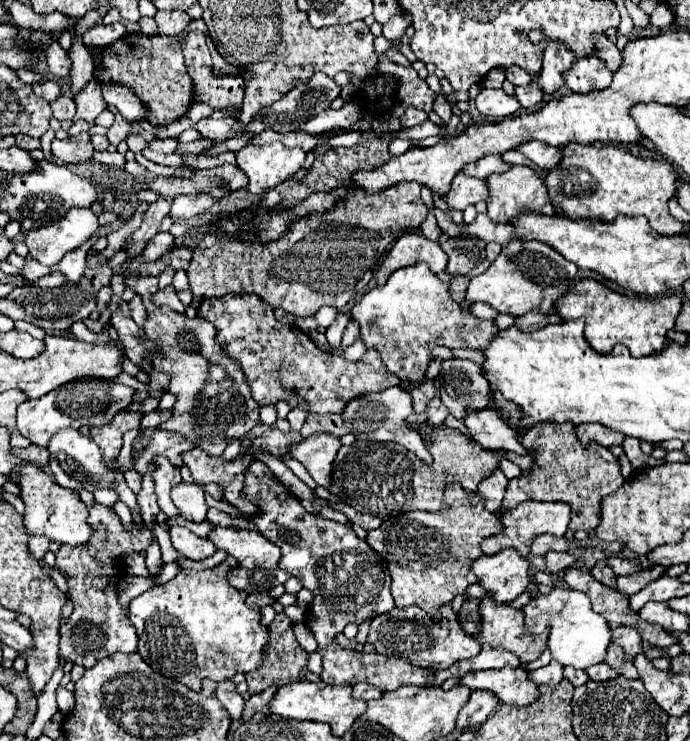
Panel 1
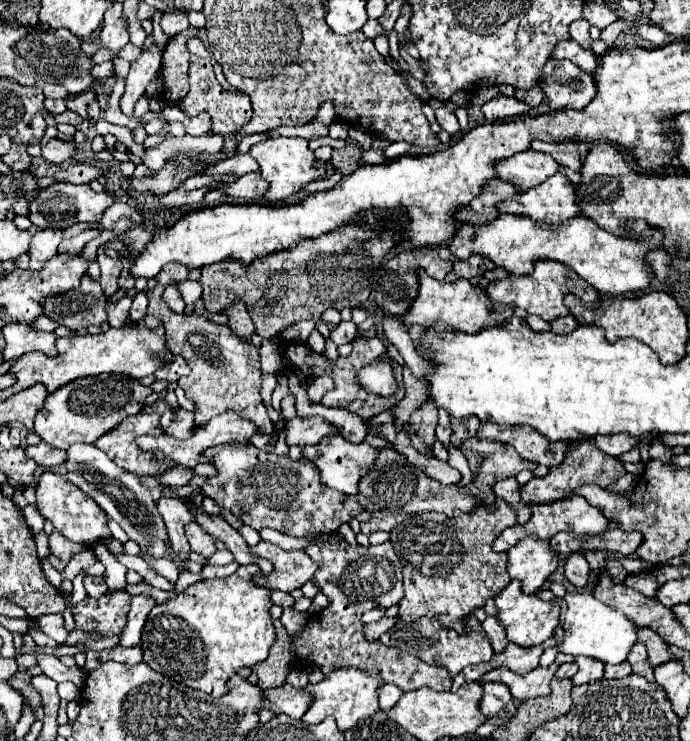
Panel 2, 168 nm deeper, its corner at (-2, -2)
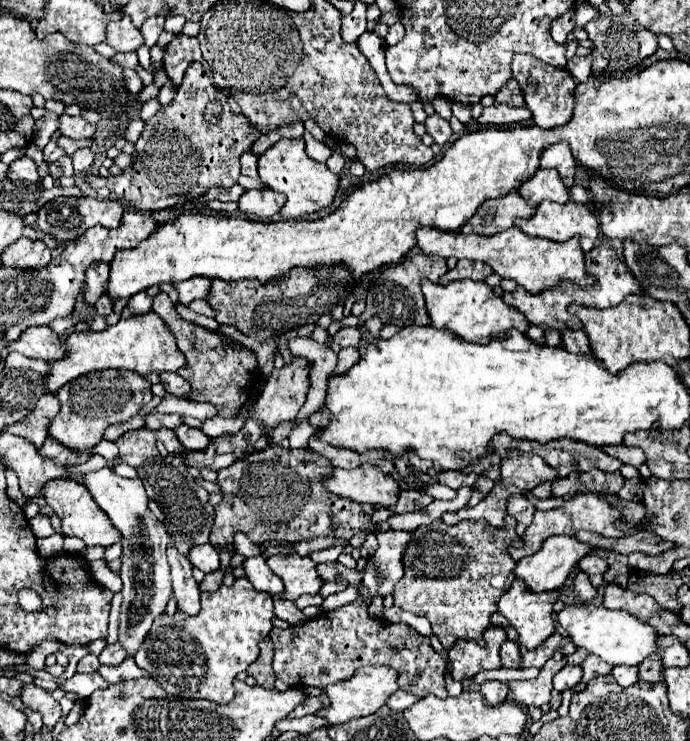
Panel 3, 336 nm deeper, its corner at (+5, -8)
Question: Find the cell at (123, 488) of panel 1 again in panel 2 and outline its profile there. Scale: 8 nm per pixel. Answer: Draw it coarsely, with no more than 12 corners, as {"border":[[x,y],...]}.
{"border":[[170,559],[154,561],[158,575],[172,585],[178,581],[176,565]]}

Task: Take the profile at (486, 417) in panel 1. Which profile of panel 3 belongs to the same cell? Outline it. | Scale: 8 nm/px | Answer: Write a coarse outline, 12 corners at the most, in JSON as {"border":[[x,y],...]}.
{"border":[[493,439],[493,453],[507,449],[543,457],[559,477],[593,467],[613,473],[619,459],[571,439],[537,443]]}

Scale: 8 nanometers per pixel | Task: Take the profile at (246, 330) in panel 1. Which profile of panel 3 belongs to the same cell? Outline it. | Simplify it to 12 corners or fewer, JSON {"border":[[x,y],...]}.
{"border":[[341,349],[331,375],[343,375],[359,359],[359,349]]}

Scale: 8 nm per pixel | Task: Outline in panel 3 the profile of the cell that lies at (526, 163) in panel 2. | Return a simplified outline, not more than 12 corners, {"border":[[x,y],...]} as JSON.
{"border":[[539,167],[517,193],[531,207],[565,203],[569,189],[557,171]]}

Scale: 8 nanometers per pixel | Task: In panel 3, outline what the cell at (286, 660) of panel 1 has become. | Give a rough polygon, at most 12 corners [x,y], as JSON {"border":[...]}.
{"border":[[269,637],[259,643],[261,655],[247,669],[257,685],[275,687],[271,669],[273,643]]}

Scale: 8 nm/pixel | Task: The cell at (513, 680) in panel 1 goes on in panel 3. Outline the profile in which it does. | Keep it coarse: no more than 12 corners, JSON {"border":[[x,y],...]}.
{"border":[[549,659],[537,679],[507,681],[507,699],[517,705],[549,703],[551,679],[563,667]]}

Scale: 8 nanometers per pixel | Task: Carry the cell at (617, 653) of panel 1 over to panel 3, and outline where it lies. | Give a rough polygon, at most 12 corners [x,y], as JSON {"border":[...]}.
{"border":[[649,655],[637,665],[639,679],[653,683],[661,679],[661,659]]}

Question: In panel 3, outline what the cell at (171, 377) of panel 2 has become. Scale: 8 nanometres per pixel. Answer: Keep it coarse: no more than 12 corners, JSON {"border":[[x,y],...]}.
{"border":[[161,373],[161,383],[171,395],[187,397],[191,391],[181,375]]}

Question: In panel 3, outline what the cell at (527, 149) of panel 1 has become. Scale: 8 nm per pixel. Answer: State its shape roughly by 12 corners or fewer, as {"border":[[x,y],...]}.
{"border":[[567,143],[541,151],[541,167],[557,169],[573,185],[577,161]]}

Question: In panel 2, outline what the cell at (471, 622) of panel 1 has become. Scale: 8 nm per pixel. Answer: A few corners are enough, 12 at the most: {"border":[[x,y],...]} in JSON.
{"border":[[486,617],[484,631],[496,653],[506,649],[506,629],[498,617]]}

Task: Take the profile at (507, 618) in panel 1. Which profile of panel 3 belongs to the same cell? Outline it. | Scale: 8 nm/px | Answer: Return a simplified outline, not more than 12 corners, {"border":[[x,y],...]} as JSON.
{"border":[[521,579],[497,611],[517,645],[535,649],[555,633],[555,591],[531,593]]}

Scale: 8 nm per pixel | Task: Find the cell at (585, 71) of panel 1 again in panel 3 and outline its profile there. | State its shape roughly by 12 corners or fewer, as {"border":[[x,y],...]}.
{"border":[[515,55],[513,77],[535,125],[565,125],[575,79],[533,55]]}

